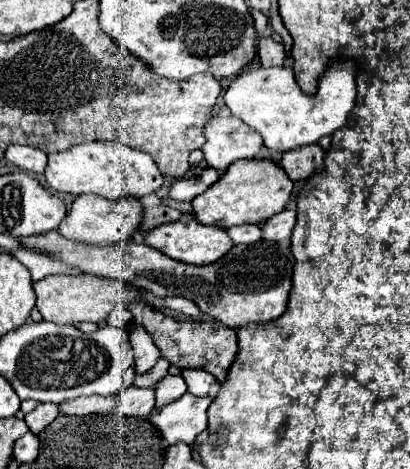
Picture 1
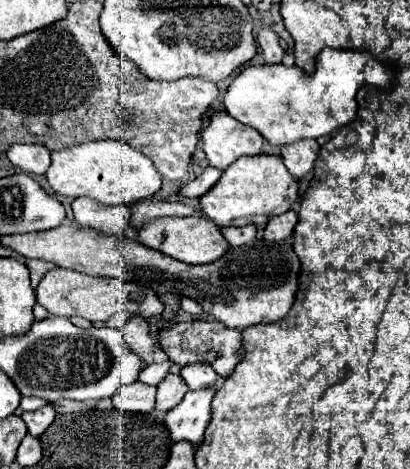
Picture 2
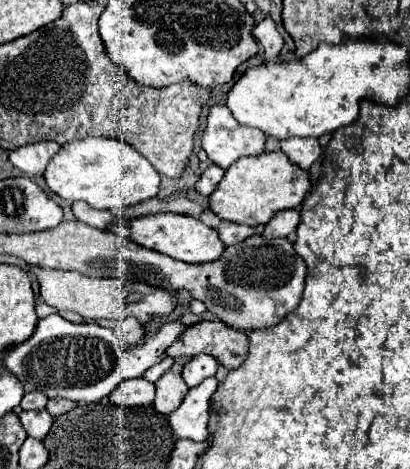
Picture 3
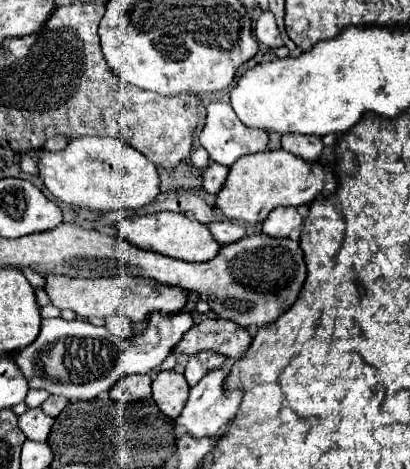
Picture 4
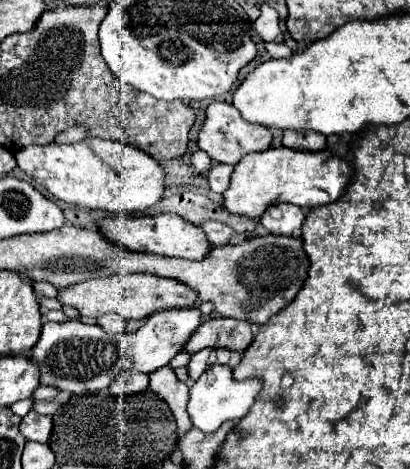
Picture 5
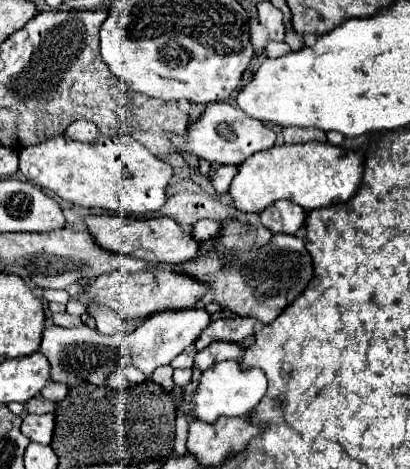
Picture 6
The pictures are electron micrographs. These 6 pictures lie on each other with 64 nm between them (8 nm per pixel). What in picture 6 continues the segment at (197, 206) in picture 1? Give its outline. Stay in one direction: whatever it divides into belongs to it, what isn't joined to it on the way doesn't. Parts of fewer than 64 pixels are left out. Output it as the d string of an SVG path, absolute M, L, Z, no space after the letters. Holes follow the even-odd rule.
M330 142L282 144L270 150L256 152L240 164L236 178L230 184L230 196L242 212L262 212L276 200L292 200L306 210L326 208L352 200L358 192L364 174L364 152L344 150Z

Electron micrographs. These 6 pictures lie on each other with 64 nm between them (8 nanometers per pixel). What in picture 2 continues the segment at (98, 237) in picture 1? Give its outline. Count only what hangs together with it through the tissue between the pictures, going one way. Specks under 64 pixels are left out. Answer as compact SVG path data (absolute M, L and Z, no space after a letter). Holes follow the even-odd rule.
M76 198L72 210L78 226L96 228L108 236L122 236L130 224L130 206L104 206L88 198Z

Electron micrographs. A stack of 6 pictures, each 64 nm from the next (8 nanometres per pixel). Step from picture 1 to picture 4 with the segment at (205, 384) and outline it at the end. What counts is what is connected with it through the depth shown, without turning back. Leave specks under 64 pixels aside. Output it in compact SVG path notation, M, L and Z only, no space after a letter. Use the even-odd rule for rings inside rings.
M202 350L202 352L190 356L190 360L186 362L184 376L186 376L188 384L194 386L208 370L220 368L224 362L226 362L226 356L222 356L218 352L212 352L212 350Z

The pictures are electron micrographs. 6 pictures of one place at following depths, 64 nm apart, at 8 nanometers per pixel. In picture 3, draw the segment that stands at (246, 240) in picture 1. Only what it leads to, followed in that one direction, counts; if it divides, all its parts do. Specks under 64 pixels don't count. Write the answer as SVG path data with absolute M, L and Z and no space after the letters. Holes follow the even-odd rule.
M222 220L222 224L216 228L216 232L218 232L220 240L226 246L230 246L230 244L238 244L240 240L246 240L254 232L254 228L244 226L244 224L232 224L228 220Z

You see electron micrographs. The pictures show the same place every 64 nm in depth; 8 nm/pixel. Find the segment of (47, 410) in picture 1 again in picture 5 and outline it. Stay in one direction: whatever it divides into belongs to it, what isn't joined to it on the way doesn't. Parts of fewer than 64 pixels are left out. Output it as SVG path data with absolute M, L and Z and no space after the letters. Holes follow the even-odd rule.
M30 410L20 424L20 432L28 438L28 440L36 440L36 442L48 442L50 434L52 434L52 416L40 416L34 410Z

